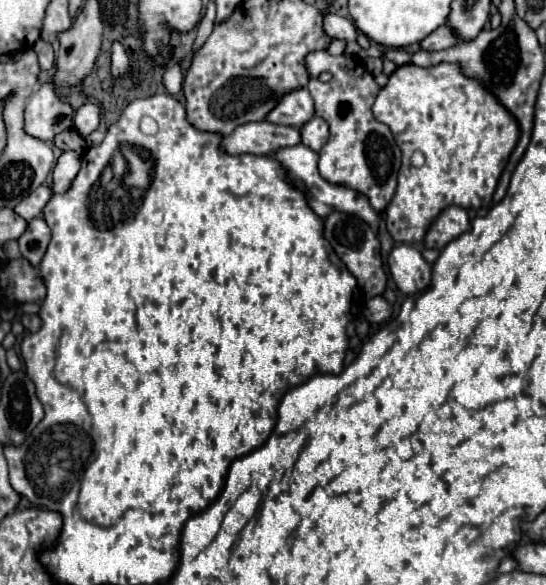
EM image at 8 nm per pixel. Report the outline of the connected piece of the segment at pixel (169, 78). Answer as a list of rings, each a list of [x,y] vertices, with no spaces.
[[[175,63],[165,71],[162,82],[168,93],[176,95],[182,89],[183,78],[181,66]]]

